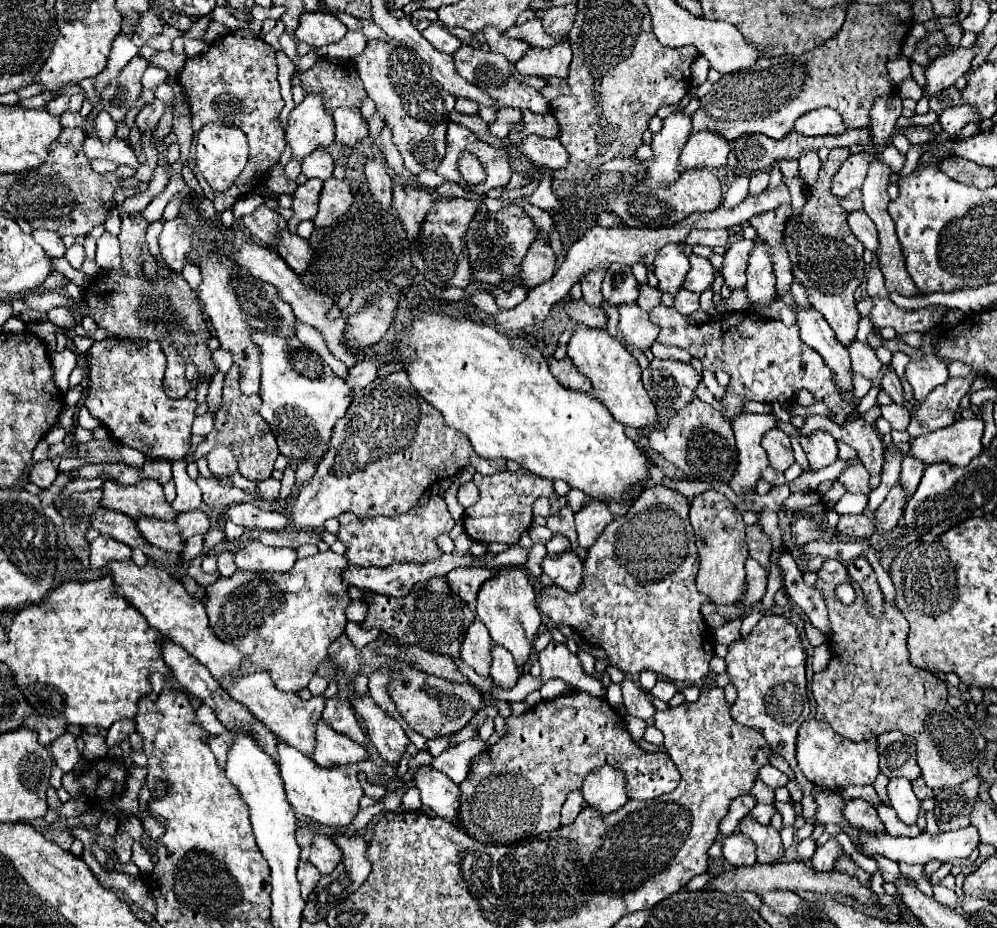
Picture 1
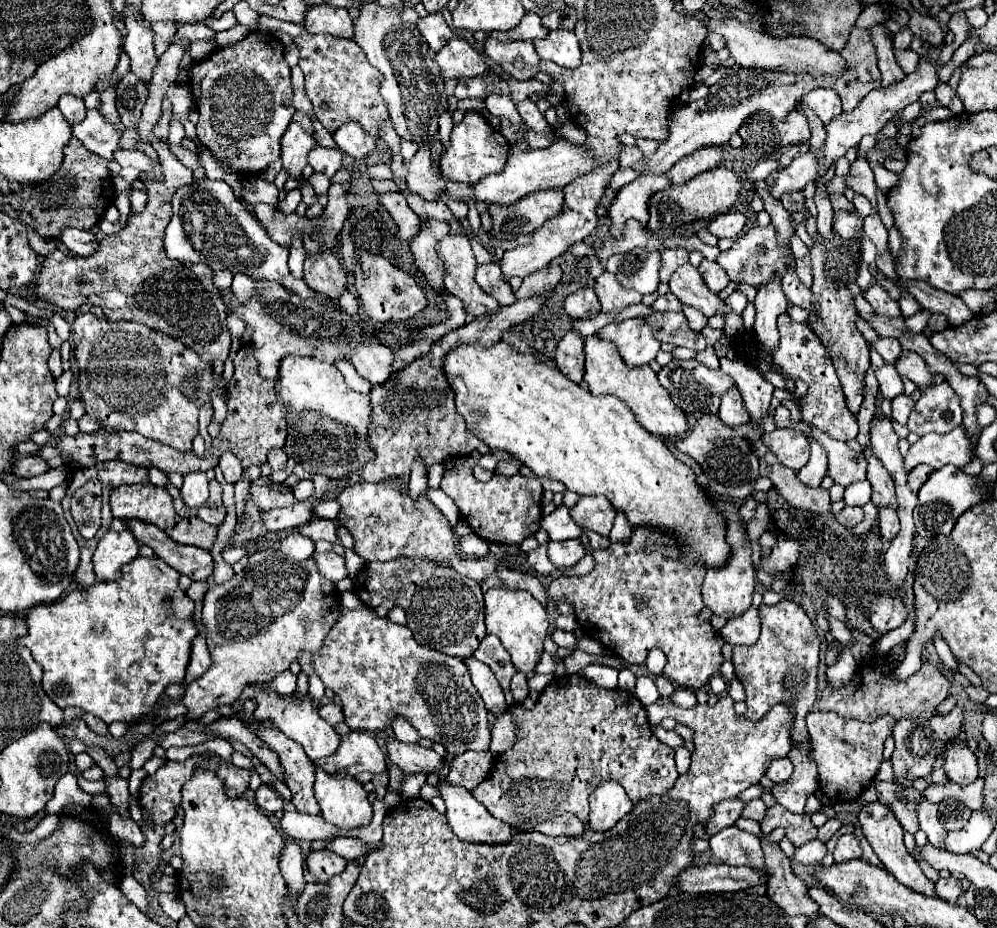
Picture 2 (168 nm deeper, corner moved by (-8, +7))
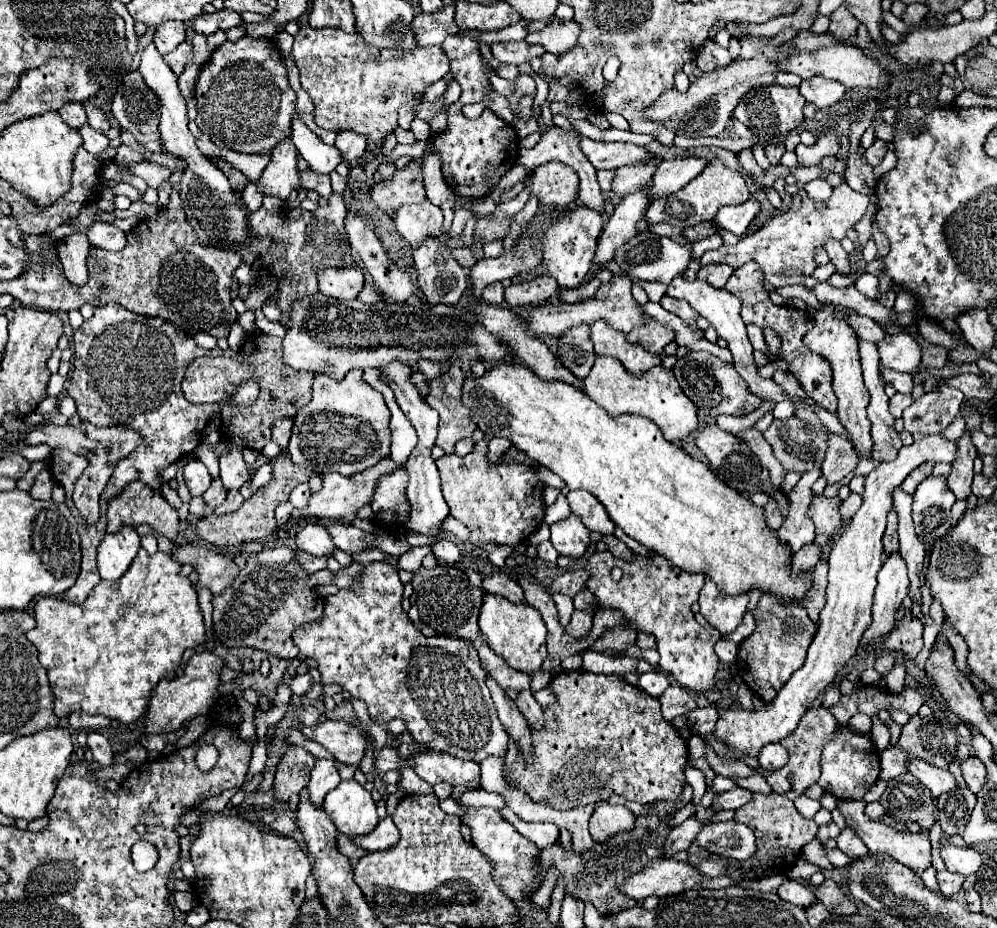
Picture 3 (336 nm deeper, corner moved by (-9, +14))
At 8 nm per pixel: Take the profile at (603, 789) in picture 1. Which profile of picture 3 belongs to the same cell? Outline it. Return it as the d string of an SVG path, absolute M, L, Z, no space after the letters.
M598 802L590 818L590 834L594 840L606 840L620 830L634 828L634 814L624 806Z

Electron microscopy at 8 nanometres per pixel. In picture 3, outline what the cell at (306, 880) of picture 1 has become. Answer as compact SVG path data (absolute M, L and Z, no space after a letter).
M338 834L338 838L336 838L336 848L338 848L340 854L348 856L350 860L358 860L358 858L362 858L362 856L366 854L366 850L358 848L358 846L356 846L348 836L344 836L344 834Z

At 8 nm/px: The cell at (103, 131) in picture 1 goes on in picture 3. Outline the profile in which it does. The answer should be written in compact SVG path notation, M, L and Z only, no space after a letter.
M84 124L78 132L80 132L82 138L84 138L84 144L82 144L82 146L84 146L90 154L96 154L96 156L98 156L98 154L102 154L102 152L108 148L108 144L110 144L110 140L108 140L106 134L94 130L94 128L88 126L88 124Z

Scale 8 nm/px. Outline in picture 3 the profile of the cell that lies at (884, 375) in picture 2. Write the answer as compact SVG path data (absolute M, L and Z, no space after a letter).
M882 368L882 380L886 384L894 386L902 394L910 394L912 386L914 386L910 374L902 374L902 372L896 372L896 370L890 370L890 368Z

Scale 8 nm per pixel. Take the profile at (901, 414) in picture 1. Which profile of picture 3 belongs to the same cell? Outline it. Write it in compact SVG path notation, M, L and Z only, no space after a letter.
M896 392L892 398L890 398L890 412L894 418L902 418L902 412L904 408L908 408L910 404L914 402L914 398L910 394L900 394Z

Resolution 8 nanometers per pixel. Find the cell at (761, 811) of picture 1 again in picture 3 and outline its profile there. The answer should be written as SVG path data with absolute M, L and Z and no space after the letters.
M734 788L730 792L722 792L714 798L712 808L722 808L722 810L738 810L740 806L748 804L752 800L752 792L746 788Z

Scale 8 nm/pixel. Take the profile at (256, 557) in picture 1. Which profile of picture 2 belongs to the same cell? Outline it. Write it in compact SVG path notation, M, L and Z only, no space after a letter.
M289 535L281 541L281 551L293 559L309 559L315 553L315 543L303 535Z

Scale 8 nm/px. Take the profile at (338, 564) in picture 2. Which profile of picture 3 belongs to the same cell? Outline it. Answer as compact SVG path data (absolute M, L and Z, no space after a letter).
M296 552L296 562L304 568L304 570L308 570L310 574L312 572L318 572L318 570L324 570L326 568L326 564L328 564L328 556L312 556L312 554L306 554L306 552Z

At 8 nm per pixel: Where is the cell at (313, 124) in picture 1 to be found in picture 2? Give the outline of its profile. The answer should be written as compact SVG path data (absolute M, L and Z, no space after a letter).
M291 121L281 139L281 163L283 171L287 171L291 179L301 177L301 171L307 165L307 153L313 147L317 147L317 141L309 133L305 133L295 121Z

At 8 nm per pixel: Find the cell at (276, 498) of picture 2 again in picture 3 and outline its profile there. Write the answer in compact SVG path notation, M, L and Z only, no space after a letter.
M289 501L277 506L275 509L275 518L279 527L284 525L290 519L293 510L294 506Z

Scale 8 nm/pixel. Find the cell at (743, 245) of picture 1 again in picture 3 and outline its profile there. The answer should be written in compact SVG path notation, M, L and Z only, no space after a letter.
M846 182L834 188L830 200L826 202L814 202L810 198L802 200L800 210L786 212L770 218L766 226L756 230L754 234L744 234L736 246L722 244L716 250L708 250L700 264L730 264L734 270L744 266L746 262L756 262L760 270L764 272L764 278L774 286L786 286L786 284L804 284L804 278L810 276L816 268L814 262L814 248L824 246L826 238L832 236L836 240L846 238L846 232L854 228L860 218L866 214L870 200L866 194L860 194L852 190Z

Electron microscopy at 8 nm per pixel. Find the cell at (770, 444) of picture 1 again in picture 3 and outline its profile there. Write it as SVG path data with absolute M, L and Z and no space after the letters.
M796 416L788 420L774 420L764 432L764 438L786 472L806 472L812 466L820 466L824 460L826 432L806 426Z

